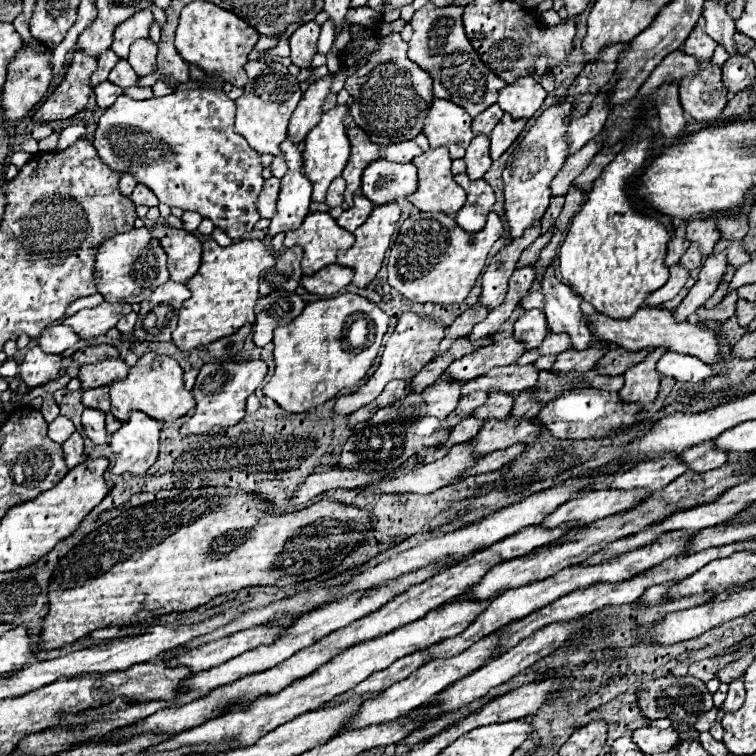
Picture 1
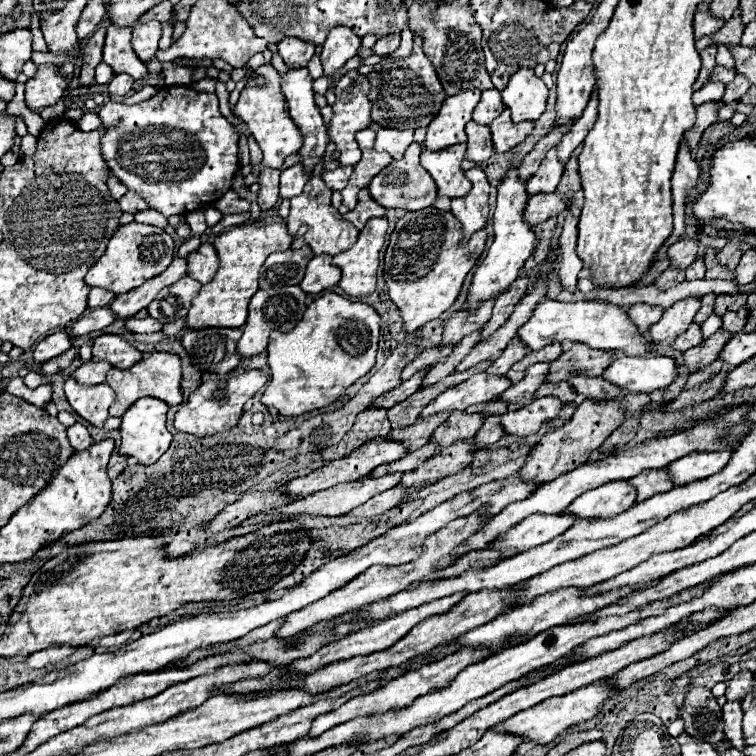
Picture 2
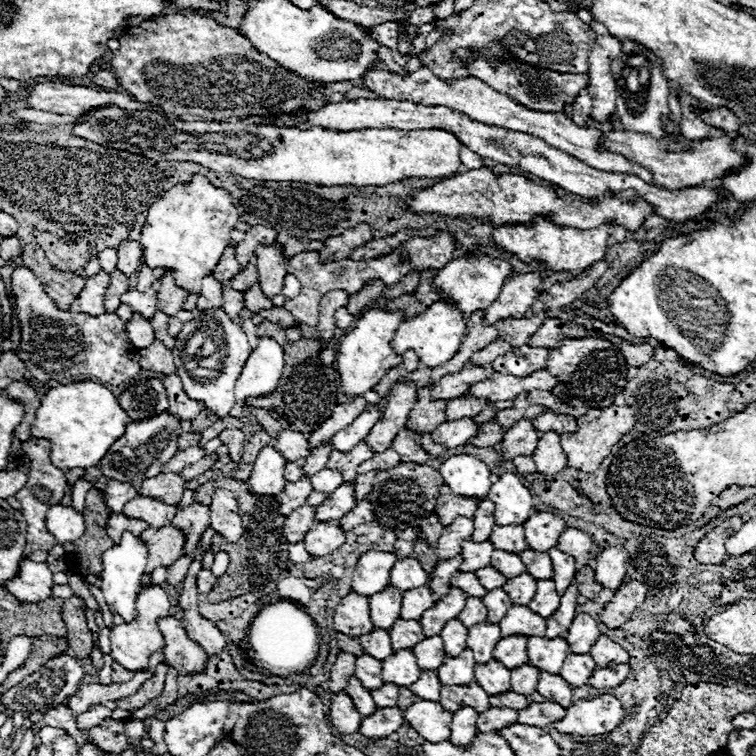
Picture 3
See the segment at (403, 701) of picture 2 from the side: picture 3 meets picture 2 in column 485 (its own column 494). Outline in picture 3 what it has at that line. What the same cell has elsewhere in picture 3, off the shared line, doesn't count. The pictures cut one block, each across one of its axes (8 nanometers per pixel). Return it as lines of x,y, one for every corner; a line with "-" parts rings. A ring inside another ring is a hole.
508,636
502,638
494,648
494,658
504,664
508,670
514,670
528,662
526,656
526,638
524,636

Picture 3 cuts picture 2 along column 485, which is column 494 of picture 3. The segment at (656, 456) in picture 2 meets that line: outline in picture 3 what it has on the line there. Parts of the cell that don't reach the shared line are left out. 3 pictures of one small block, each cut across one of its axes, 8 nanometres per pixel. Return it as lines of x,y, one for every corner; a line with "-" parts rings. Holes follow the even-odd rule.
496,526
492,530
490,542
496,550
506,550
512,554
520,554
522,550
528,548
524,540
524,528
522,526

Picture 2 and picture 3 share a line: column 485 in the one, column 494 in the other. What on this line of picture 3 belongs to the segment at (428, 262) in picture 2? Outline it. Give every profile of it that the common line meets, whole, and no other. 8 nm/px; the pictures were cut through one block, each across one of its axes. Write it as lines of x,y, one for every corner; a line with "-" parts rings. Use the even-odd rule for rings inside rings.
536,218
534,226
500,226
492,232
492,244
500,246
508,254
514,254
520,258
520,262
532,266
542,264
548,270
554,272
582,272
590,264
604,260
606,248
608,248
608,230
610,226
598,226
592,230
576,230
568,226
556,226
548,222
548,218

